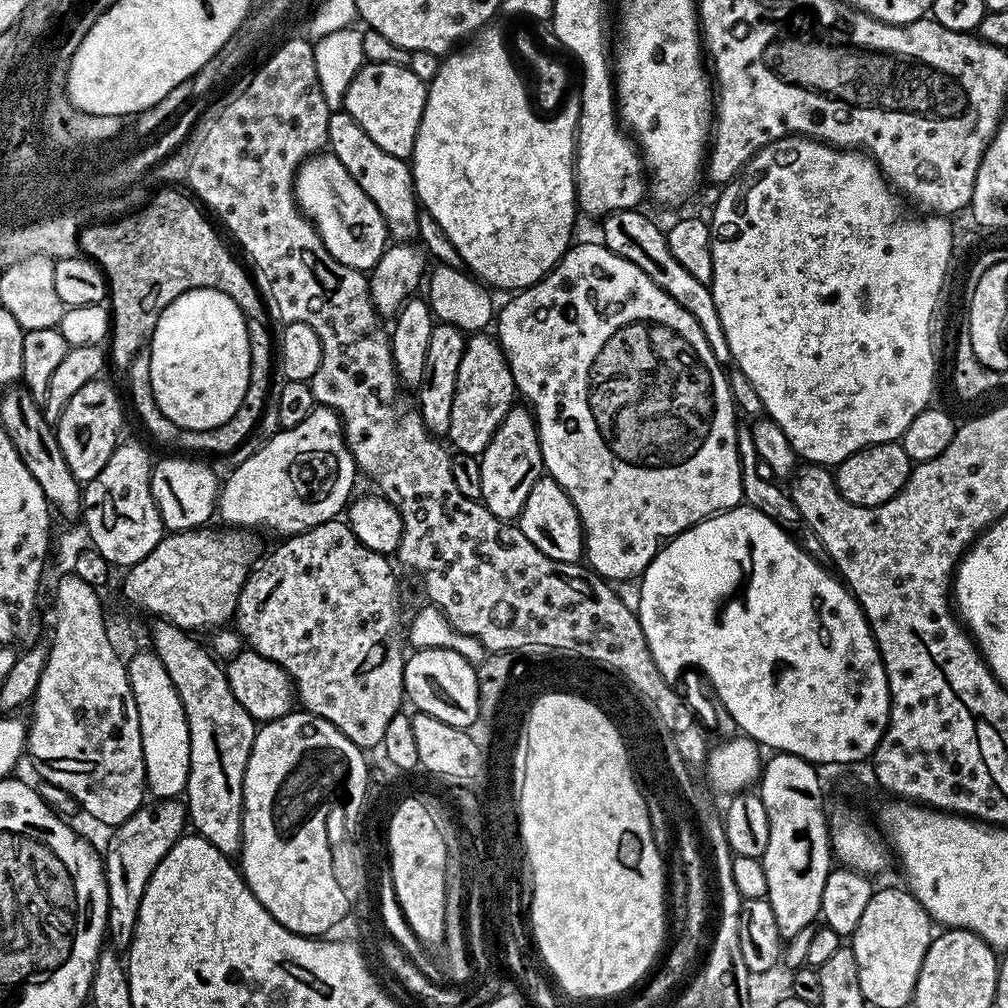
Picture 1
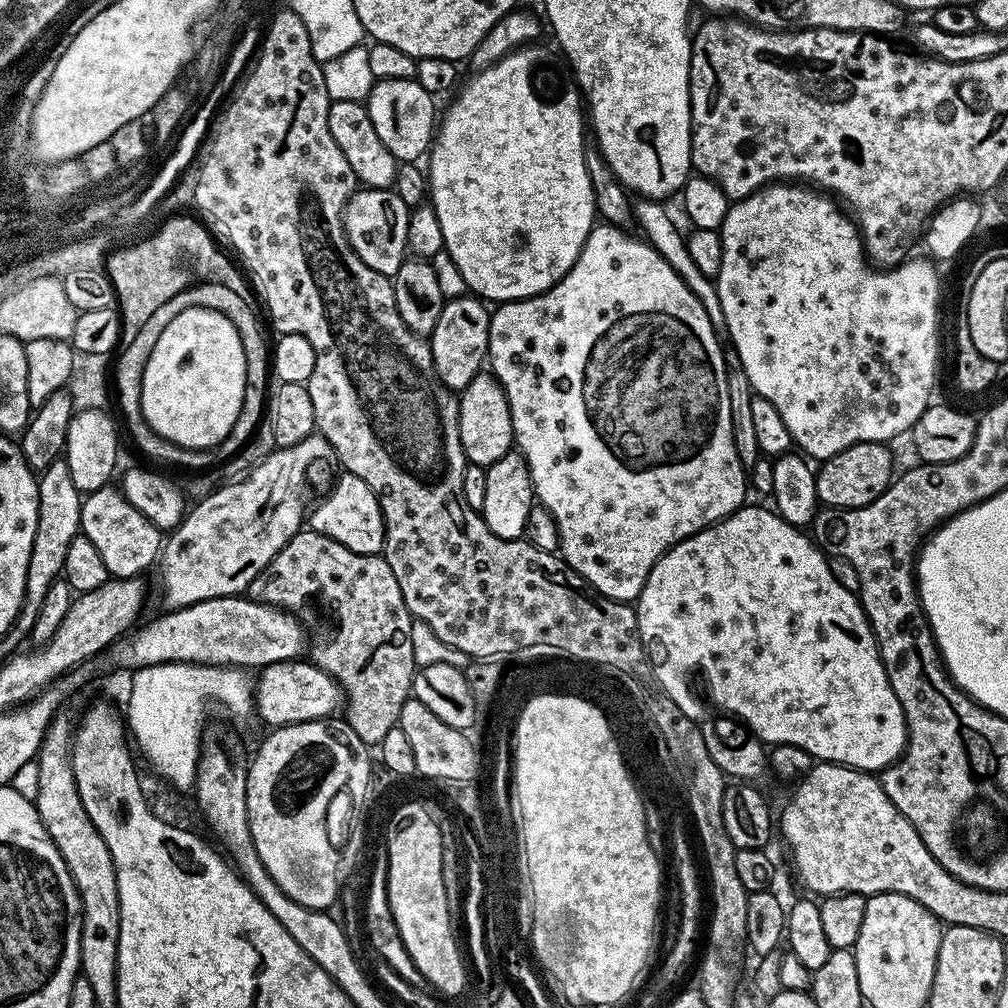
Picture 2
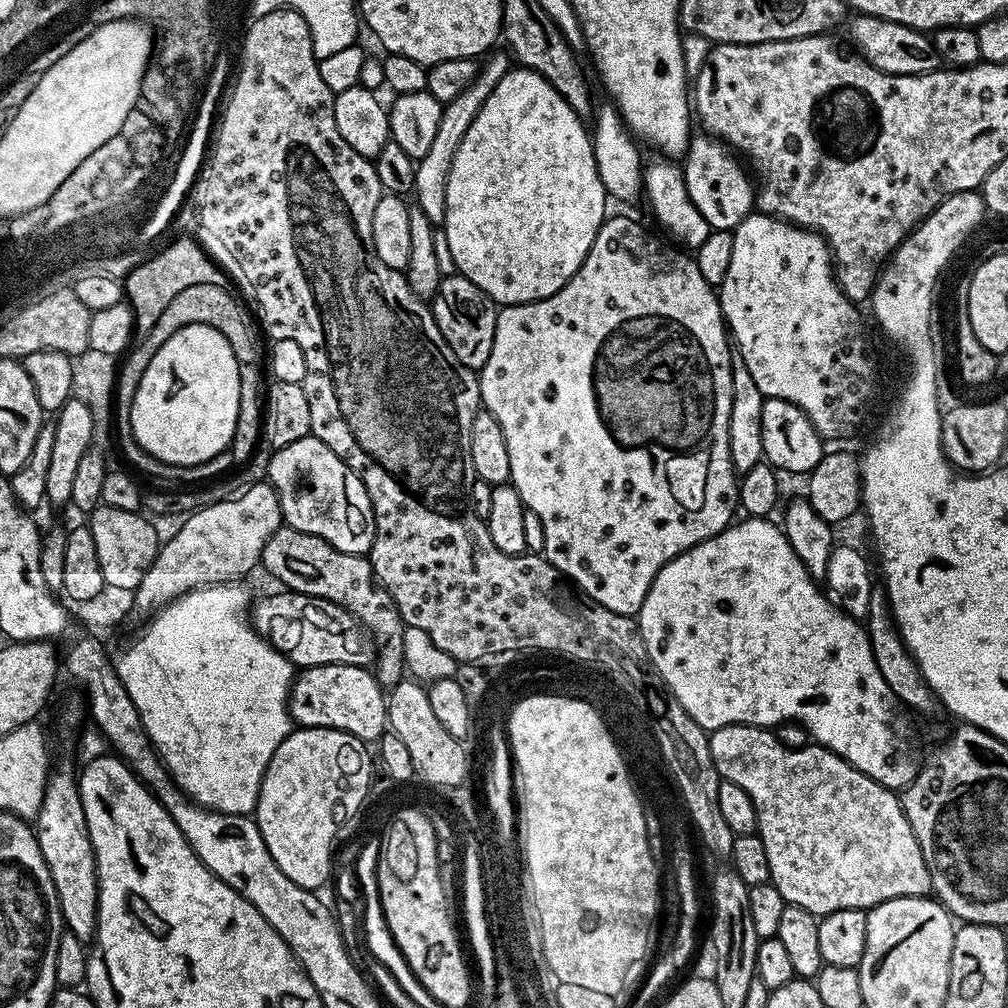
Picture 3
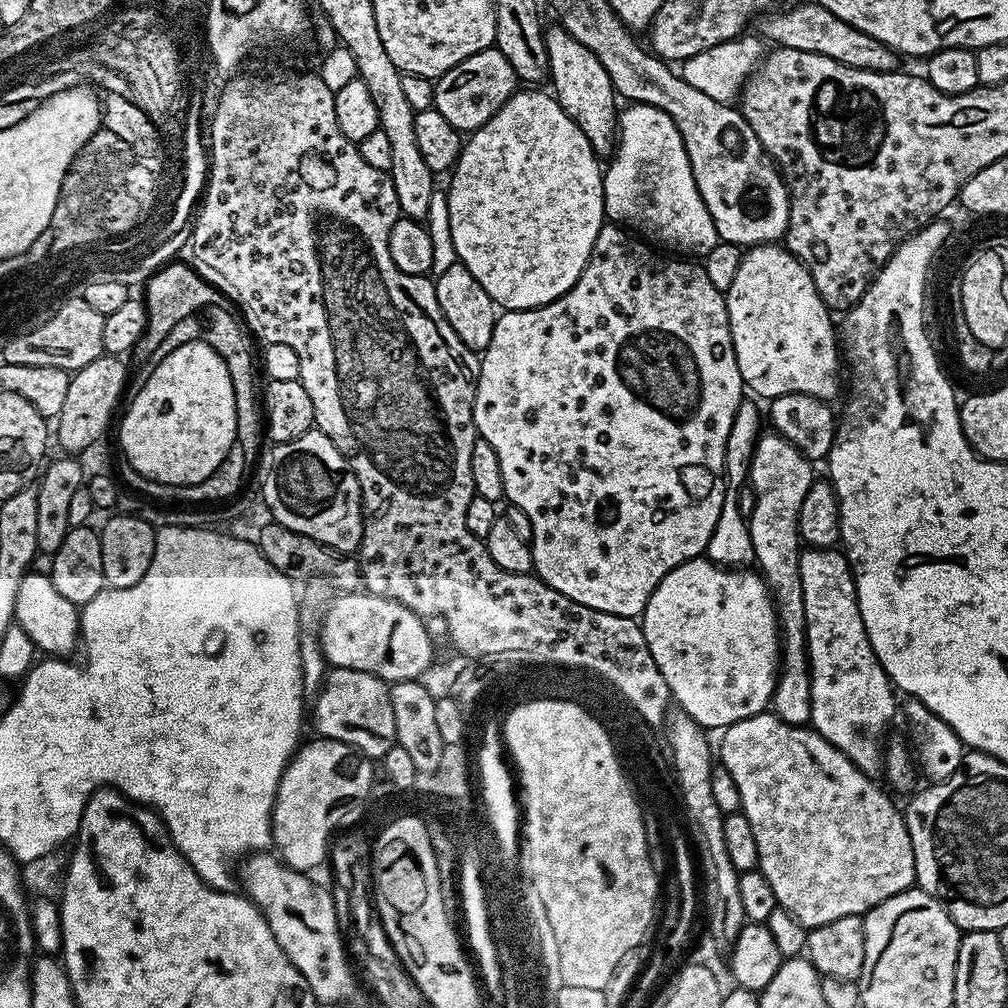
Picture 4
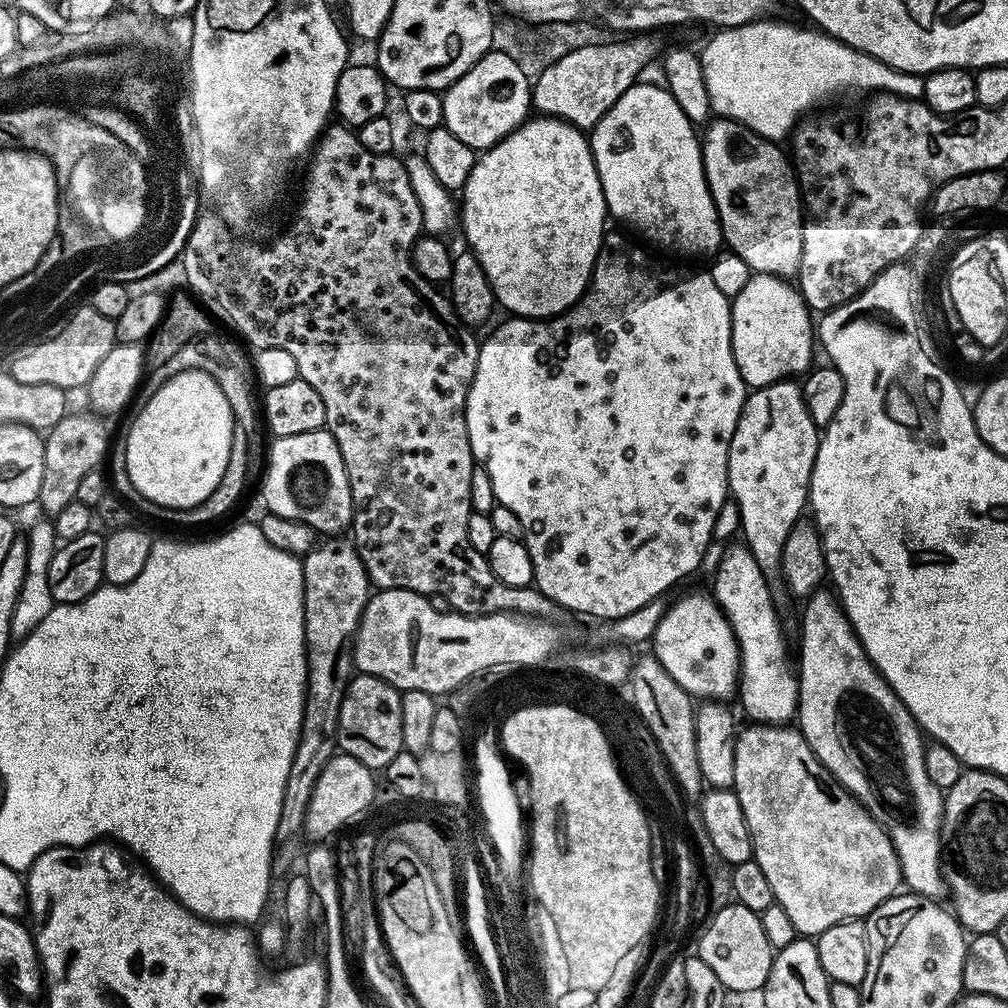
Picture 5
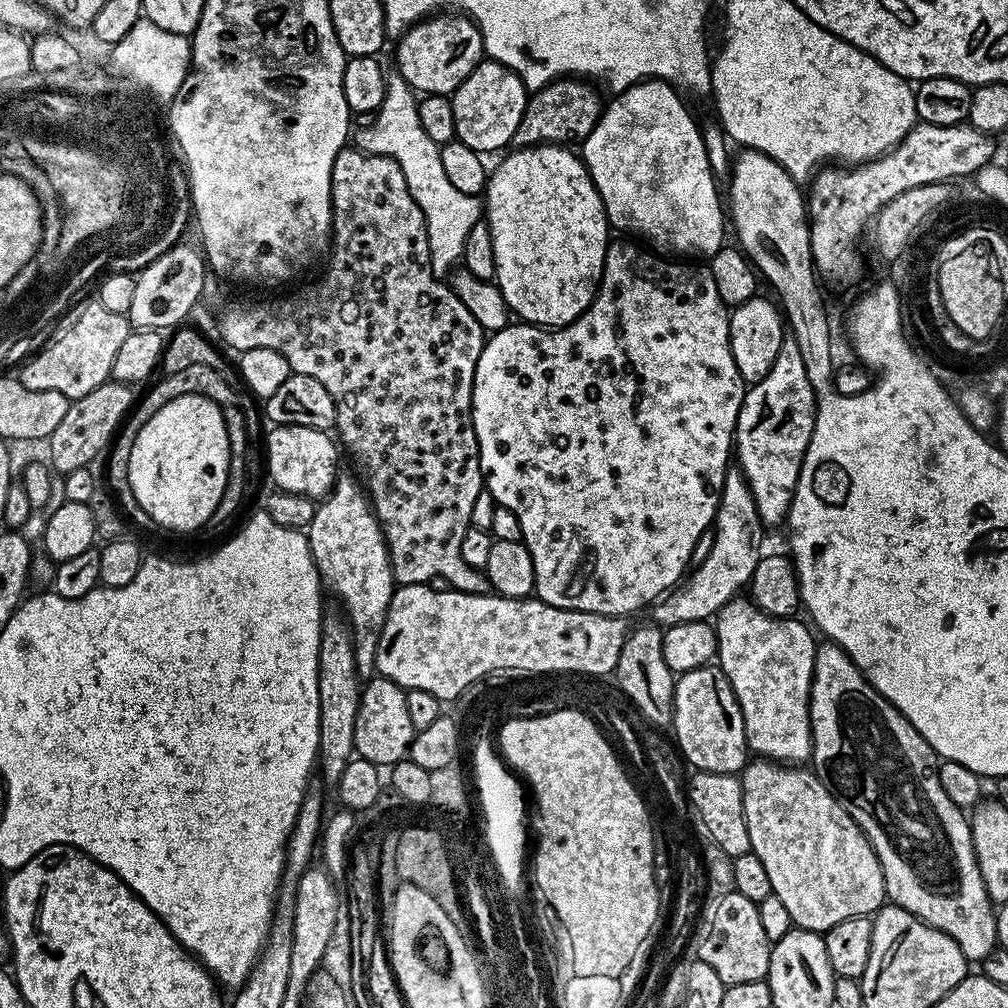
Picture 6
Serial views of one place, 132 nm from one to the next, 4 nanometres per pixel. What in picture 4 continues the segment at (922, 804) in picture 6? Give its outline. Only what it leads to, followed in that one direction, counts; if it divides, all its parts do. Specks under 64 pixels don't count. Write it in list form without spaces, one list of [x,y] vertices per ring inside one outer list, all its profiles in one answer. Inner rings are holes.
[[[805,547],[800,553],[798,574],[802,574],[802,602],[806,606],[808,666],[812,673],[811,727],[822,738],[826,738],[826,742],[830,742],[841,754],[847,756],[861,772],[873,778],[879,777],[884,772],[886,751],[884,735],[887,734],[892,719],[898,716],[898,700],[896,704],[897,693],[894,691],[894,685],[870,646],[870,638],[862,622],[862,610],[858,606],[856,583],[852,577],[852,569],[848,566],[848,557],[839,547]]]

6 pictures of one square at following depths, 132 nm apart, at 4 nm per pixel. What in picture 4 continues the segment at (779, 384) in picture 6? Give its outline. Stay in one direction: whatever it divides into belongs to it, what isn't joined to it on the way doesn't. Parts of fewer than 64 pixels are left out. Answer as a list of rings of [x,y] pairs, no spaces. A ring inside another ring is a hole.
[[[768,430],[761,435],[752,461],[748,464],[748,484],[753,492],[754,508],[747,517],[750,530],[750,542],[754,542],[754,564],[768,591],[772,593],[772,602],[776,605],[776,620],[780,624],[780,663],[776,673],[776,686],[770,701],[773,715],[788,725],[805,727],[812,717],[810,702],[810,686],[812,673],[808,666],[808,639],[806,638],[806,606],[802,602],[802,574],[798,574],[802,541],[798,530],[798,510],[802,510],[802,498],[806,498],[806,490],[810,490],[814,479],[813,461],[802,455],[786,438],[779,436],[775,430]]]

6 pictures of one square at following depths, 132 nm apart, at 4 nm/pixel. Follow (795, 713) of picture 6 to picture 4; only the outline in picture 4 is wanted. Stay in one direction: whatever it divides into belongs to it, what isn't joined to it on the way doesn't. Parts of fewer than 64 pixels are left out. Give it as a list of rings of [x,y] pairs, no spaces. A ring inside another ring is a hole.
[[[745,398],[740,401],[738,410],[734,414],[734,422],[730,422],[730,438],[726,438],[726,454],[724,455],[724,501],[722,510],[718,514],[718,526],[714,526],[714,534],[710,534],[710,542],[706,549],[707,559],[713,564],[725,568],[743,569],[755,561],[754,542],[750,542],[748,521],[739,509],[739,492],[748,484],[748,464],[762,435],[760,428],[760,408],[757,401]]]

